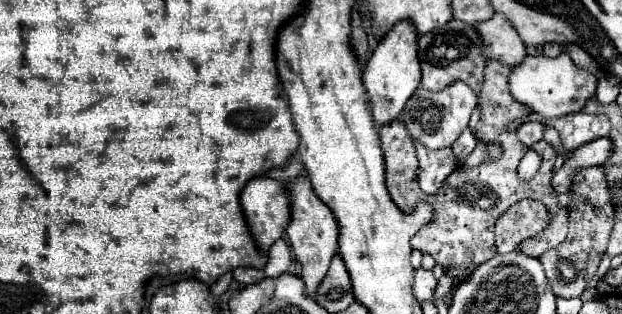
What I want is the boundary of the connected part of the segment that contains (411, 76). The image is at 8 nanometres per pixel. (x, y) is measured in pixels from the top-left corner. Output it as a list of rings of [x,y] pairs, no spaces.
[[[400,22],[394,26],[376,46],[370,60],[364,64],[364,88],[370,98],[372,116],[380,120],[380,126],[398,118],[400,110],[404,110],[406,102],[414,96],[420,86],[420,64],[418,64],[418,46],[416,46],[416,30],[410,22]]]

